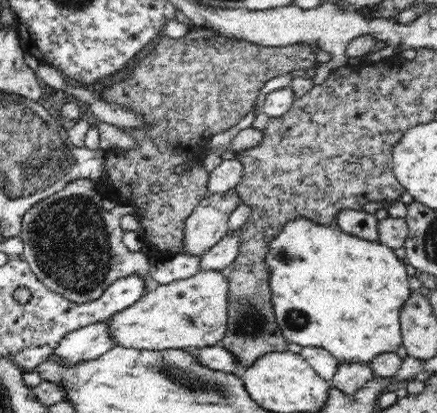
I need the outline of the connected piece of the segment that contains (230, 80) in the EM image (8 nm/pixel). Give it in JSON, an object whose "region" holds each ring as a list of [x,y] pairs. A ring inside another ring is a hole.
{"region":[[[193,25],[181,38],[158,36],[153,40],[153,46],[149,46],[143,52],[145,56],[131,70],[131,76],[135,76],[131,78],[131,82],[121,80],[113,82],[109,88],[95,90],[97,98],[101,101],[127,107],[129,111],[141,115],[143,119],[143,124],[139,128],[132,126],[119,128],[125,135],[131,135],[137,146],[133,148],[115,146],[113,149],[105,150],[106,174],[95,182],[104,197],[112,198],[117,205],[132,204],[135,207],[135,212],[132,214],[139,222],[138,236],[143,241],[143,247],[149,247],[149,250],[155,252],[153,255],[155,261],[163,261],[179,254],[191,255],[184,250],[186,220],[193,209],[211,194],[208,186],[210,172],[206,170],[203,162],[211,136],[229,130],[243,120],[251,112],[261,88],[268,80],[287,75],[294,70],[307,71],[309,68],[318,68],[319,52],[320,48],[308,44],[261,46],[241,38],[227,38],[212,29]],[[188,164],[189,170],[175,174],[175,167]]]}

